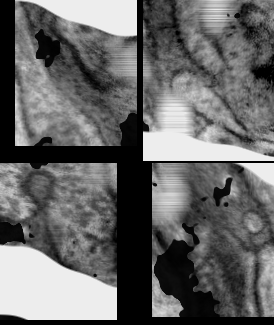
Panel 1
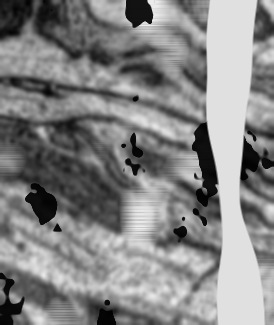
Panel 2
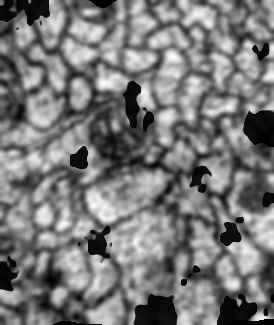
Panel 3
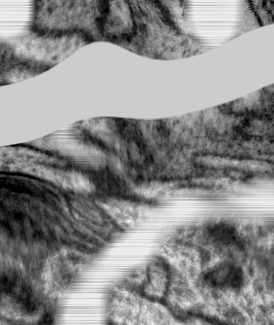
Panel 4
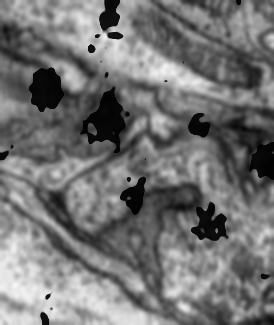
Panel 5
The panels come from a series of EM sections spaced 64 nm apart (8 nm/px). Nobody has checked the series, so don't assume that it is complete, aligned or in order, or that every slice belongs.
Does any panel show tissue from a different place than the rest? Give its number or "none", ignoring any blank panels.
3

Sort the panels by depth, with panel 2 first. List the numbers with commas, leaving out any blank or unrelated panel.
2, 4, 1, 5

